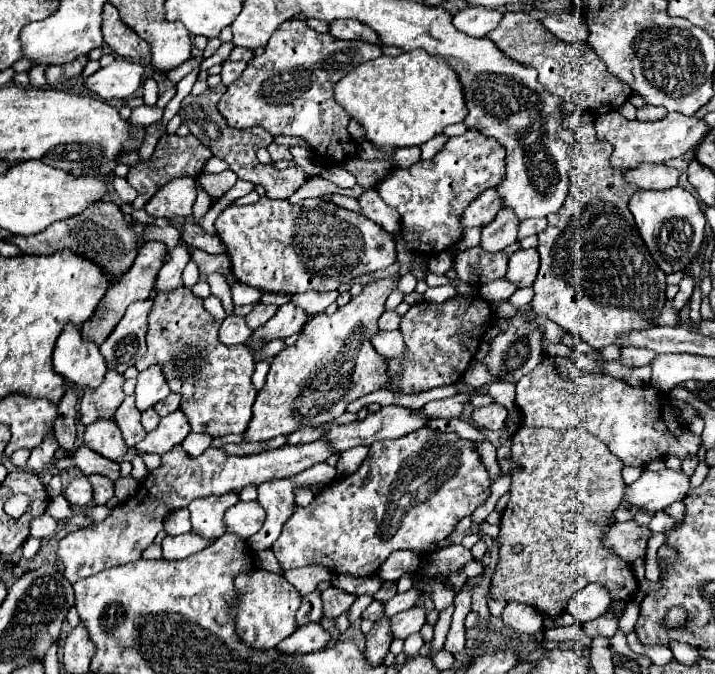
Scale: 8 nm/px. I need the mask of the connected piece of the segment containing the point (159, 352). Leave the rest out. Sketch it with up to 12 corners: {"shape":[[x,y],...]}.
{"shape":[[189,288],[153,298],[147,354],[191,432],[243,434],[253,350]]}

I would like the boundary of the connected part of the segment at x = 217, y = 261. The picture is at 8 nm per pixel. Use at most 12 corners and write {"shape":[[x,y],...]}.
{"shape":[[199,248],[191,250],[191,260],[201,274],[231,272],[227,256],[211,256]]}

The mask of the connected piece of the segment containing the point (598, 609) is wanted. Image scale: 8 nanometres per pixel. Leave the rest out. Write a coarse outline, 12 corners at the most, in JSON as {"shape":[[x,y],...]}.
{"shape":[[587,584],[573,594],[567,612],[575,620],[605,614],[611,594],[605,586]]}

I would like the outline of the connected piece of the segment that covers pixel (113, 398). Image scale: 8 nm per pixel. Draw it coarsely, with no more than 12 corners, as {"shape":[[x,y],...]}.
{"shape":[[109,370],[79,402],[85,426],[113,418],[125,400],[123,374]]}

